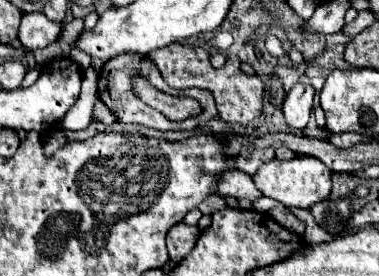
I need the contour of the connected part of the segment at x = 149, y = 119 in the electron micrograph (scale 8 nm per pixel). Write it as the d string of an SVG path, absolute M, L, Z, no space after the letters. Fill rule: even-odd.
M122 54L122 56L116 56L114 60L108 60L108 62L102 66L102 70L100 70L98 90L100 90L100 100L102 100L104 104L108 104L108 108L116 114L118 122L122 122L122 124L140 124L140 126L148 126L148 128L156 128L156 130L194 130L194 128L198 128L200 124L204 124L204 122L208 122L210 118L216 116L214 96L212 96L208 90L202 90L202 88L174 90L174 88L170 88L170 86L162 80L162 76L160 76L158 68L156 68L156 64L154 64L148 56ZM132 74L142 74L144 78L148 78L148 82L150 82L154 88L158 88L158 90L162 90L162 92L166 92L166 94L172 94L172 96L192 96L194 100L198 100L202 112L200 112L198 116L186 118L186 120L182 120L182 122L172 122L172 120L164 118L158 110L146 106L142 100L138 100L138 98L132 94L132 88L128 86Z

